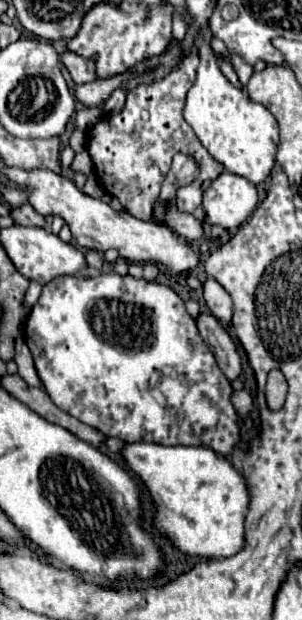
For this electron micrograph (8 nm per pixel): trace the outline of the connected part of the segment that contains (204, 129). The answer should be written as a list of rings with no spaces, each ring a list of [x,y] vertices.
[[[210,27],[199,29],[194,47],[200,55],[198,79],[188,91],[184,119],[194,129],[200,143],[208,149],[208,153],[224,165],[228,173],[248,179],[252,185],[260,185],[268,179],[276,165],[276,149],[278,149],[278,123],[274,115],[260,103],[252,103],[242,89],[234,87],[220,71],[210,40],[213,34]]]

